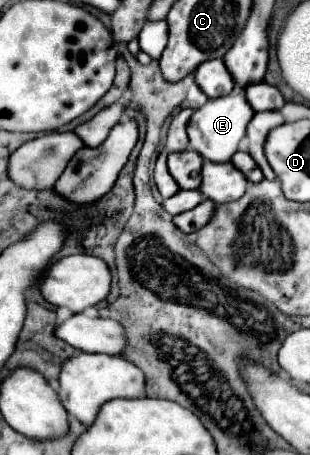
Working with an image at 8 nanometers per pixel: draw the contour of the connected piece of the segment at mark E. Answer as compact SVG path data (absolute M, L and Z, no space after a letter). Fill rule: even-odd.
M233 90L227 96L207 100L205 106L193 112L187 134L189 134L189 144L193 150L197 150L205 160L211 162L229 162L231 156L237 152L241 138L245 136L247 124L253 118L255 110L249 106L249 102L243 96L243 90Z

